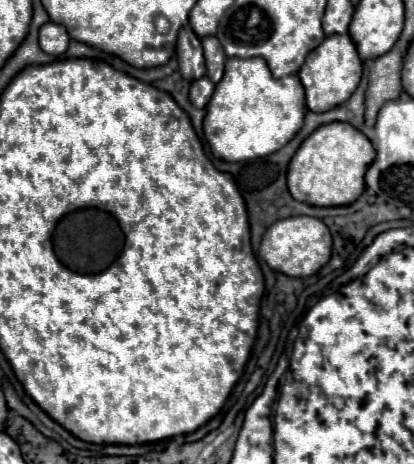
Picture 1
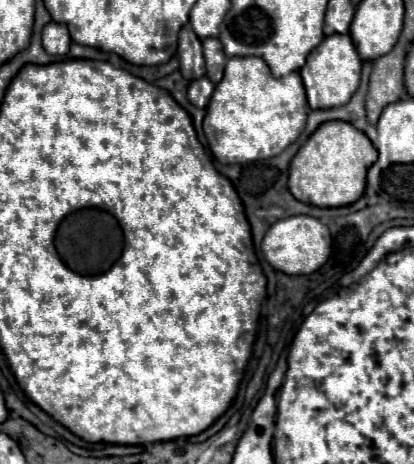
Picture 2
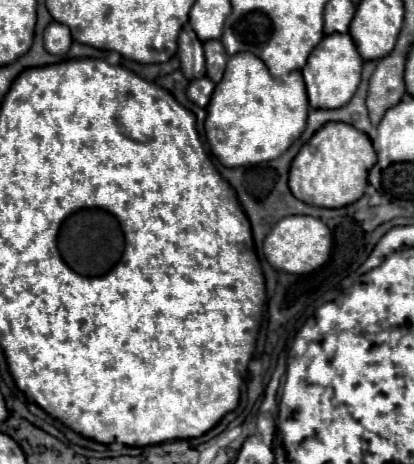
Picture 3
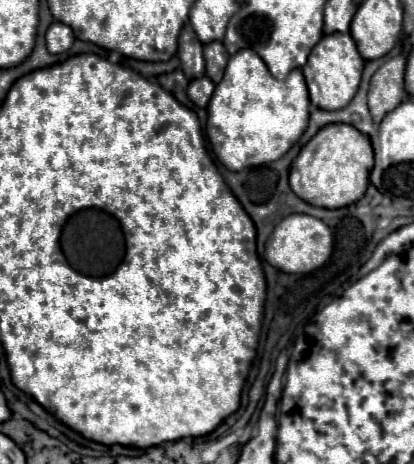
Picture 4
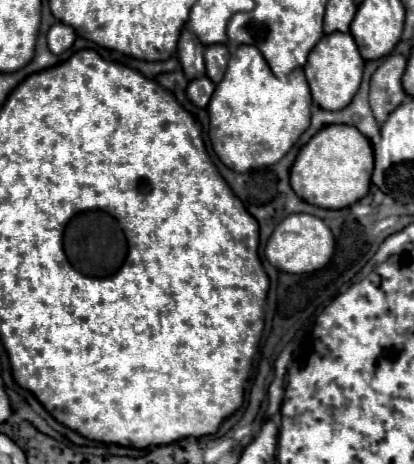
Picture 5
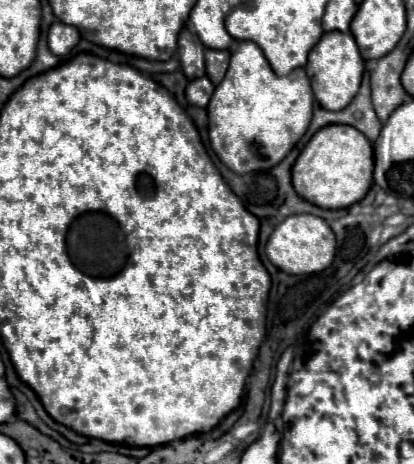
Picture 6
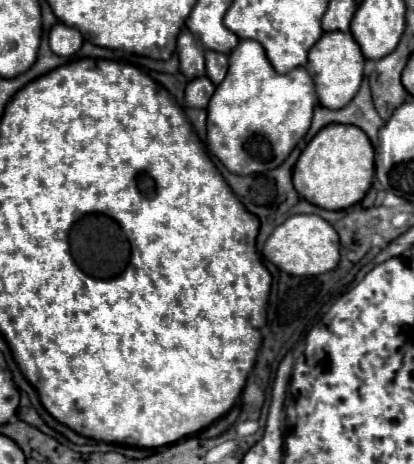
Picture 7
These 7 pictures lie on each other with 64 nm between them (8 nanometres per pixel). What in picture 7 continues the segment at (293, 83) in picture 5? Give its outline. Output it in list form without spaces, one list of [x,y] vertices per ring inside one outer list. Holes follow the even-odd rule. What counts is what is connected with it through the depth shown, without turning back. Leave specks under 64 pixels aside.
[[[242,40],[230,54],[230,68],[226,78],[216,86],[208,104],[208,148],[234,174],[260,174],[280,166],[292,152],[296,142],[304,138],[310,128],[316,104],[314,82],[300,66],[288,74],[278,74],[266,58],[264,48],[254,40]]]

